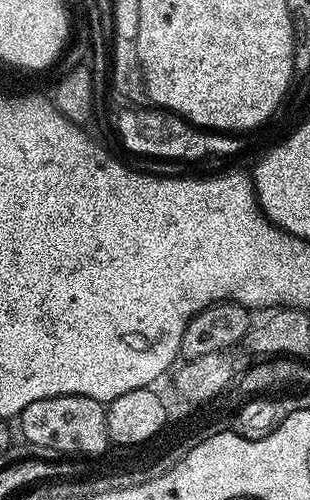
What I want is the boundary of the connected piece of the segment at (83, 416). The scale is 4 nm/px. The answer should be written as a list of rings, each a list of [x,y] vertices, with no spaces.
[[[87,396],[40,398],[40,402],[32,402],[32,406],[23,410],[22,415],[17,417],[16,424],[22,427],[22,436],[28,443],[35,444],[38,448],[47,448],[50,452],[67,452],[70,456],[97,456],[98,458],[112,444],[106,421],[106,404]]]

